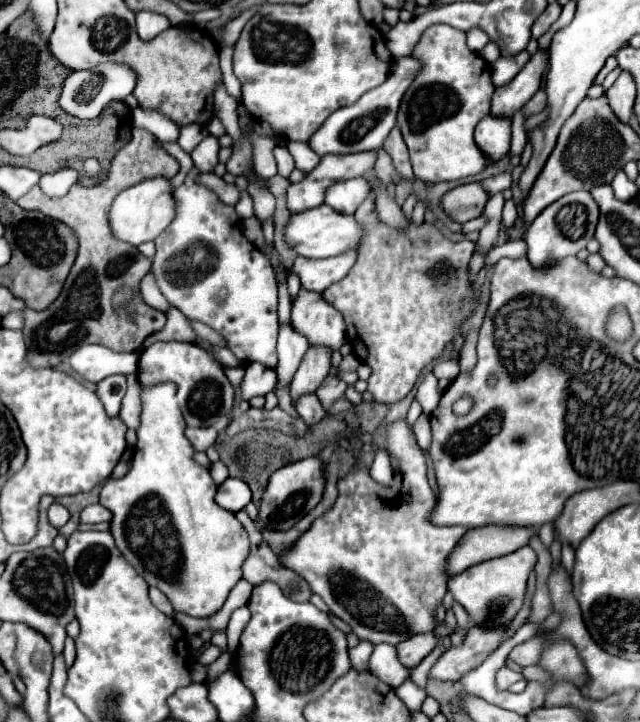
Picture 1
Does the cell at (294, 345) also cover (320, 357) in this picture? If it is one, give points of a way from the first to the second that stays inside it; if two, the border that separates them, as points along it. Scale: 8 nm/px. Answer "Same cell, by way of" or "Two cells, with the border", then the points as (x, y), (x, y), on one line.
Two cells, with the border (288, 389), (310, 345)

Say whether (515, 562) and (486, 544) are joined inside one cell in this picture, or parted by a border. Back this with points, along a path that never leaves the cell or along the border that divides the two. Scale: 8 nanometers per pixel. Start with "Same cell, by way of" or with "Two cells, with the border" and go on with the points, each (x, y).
Two cells, with the border (460, 574), (467, 570), (467, 568), (475, 566), (475, 564), (507, 556), (507, 554), (511, 554), (511, 552), (515, 552), (515, 550), (528, 545)

